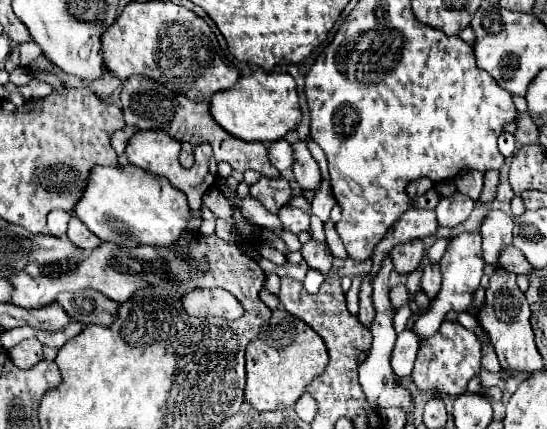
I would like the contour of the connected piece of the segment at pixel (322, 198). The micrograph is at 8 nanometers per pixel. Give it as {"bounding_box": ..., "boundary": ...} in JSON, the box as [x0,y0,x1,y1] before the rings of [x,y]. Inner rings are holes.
{"bounding_box":[311,182,335,222],"boundary":[[[321,182],[321,188],[315,192],[315,198],[313,198],[311,206],[313,206],[313,214],[317,214],[323,222],[329,220],[329,212],[335,206],[335,198],[333,198],[327,182]]]}

